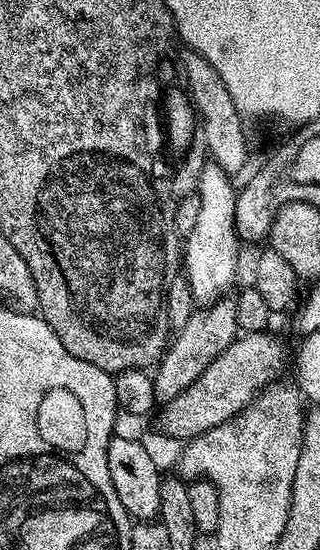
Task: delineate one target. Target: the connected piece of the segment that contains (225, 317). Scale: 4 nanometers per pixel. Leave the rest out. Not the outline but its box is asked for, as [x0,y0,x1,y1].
[153,299,239,402]

